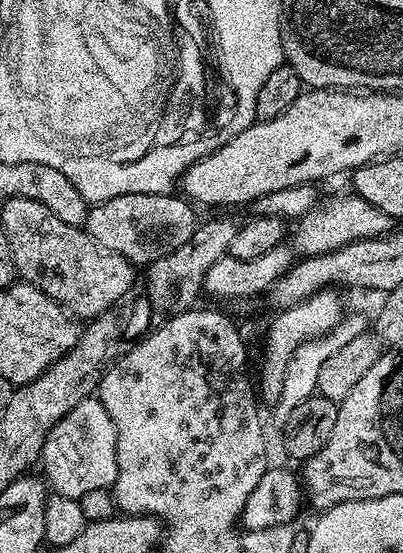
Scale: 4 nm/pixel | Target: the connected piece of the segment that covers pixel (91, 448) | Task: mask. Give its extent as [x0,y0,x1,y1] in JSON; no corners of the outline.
[42,396,117,497]

